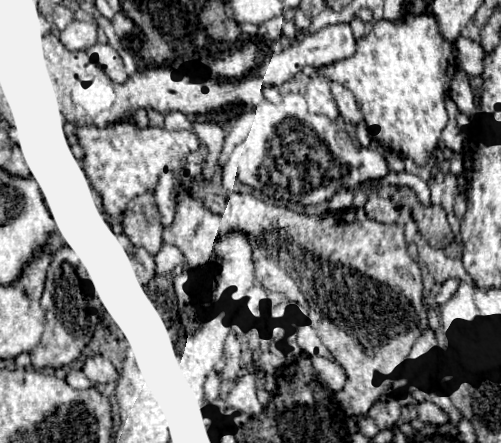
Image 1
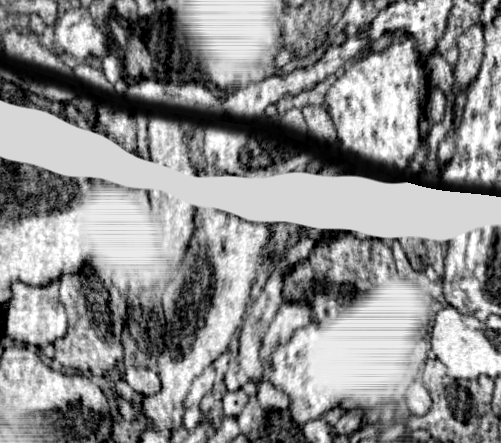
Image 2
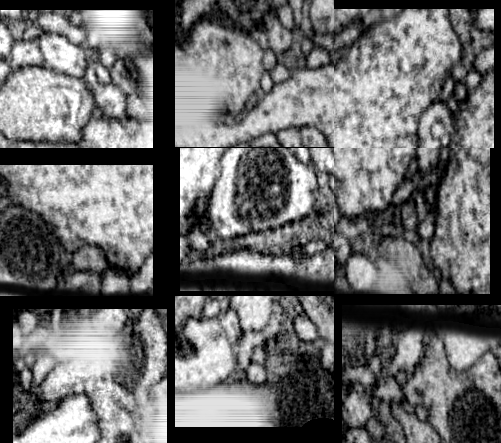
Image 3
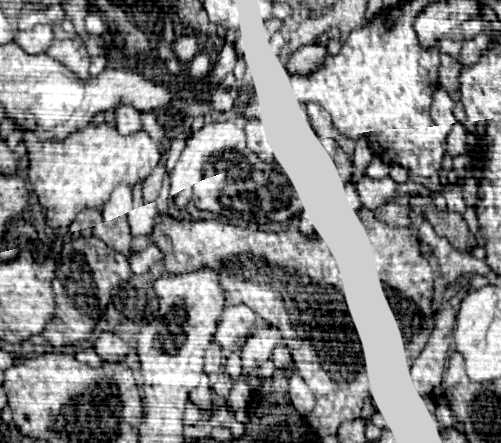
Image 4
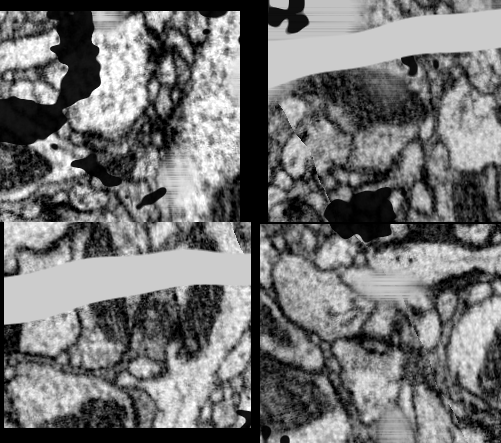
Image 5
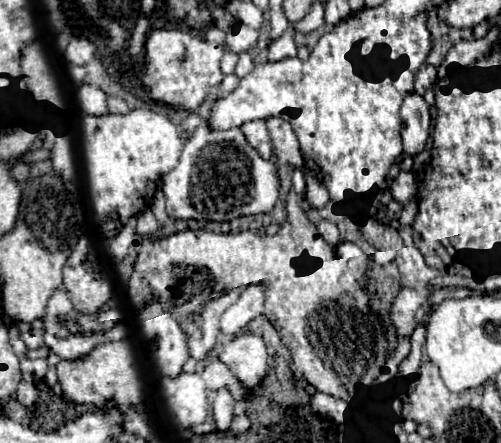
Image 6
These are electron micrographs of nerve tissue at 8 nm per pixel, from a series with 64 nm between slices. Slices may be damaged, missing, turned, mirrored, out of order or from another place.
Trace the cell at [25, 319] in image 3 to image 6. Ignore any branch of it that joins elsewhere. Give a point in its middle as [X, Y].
[77, 346]

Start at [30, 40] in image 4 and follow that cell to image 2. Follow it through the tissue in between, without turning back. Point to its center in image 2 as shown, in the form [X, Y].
[75, 33]

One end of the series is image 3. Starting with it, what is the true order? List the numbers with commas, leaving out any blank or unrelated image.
3, 6, 4, 1, 5, 2

